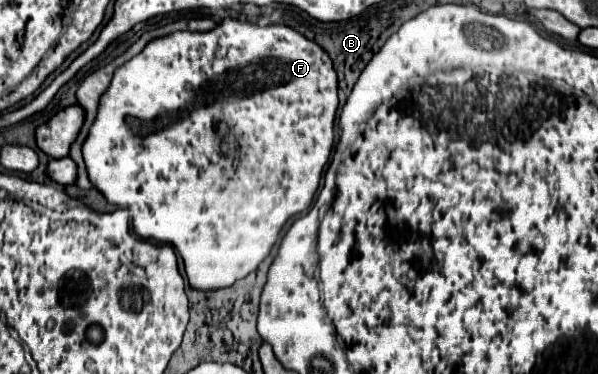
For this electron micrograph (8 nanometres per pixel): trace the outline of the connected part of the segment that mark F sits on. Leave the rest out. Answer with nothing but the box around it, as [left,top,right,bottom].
[83,19,339,291]

